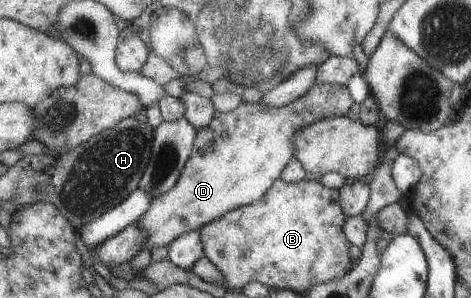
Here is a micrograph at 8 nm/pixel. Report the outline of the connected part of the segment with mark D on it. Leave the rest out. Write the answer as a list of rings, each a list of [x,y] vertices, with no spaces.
[[[315,83],[299,99],[284,106],[269,107],[261,102],[250,104],[242,101],[233,111],[215,111],[211,121],[204,128],[197,129],[193,153],[178,182],[165,194],[154,197],[152,204],[138,219],[140,228],[148,233],[143,249],[151,253],[154,247],[169,247],[181,234],[200,229],[228,211],[261,199],[294,157],[294,135],[319,120],[347,115],[353,103],[346,85]]]

